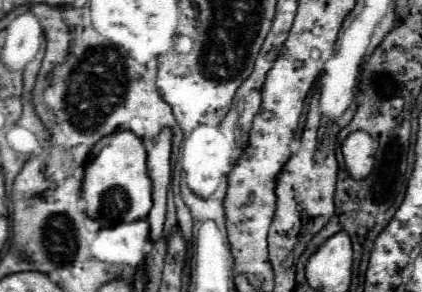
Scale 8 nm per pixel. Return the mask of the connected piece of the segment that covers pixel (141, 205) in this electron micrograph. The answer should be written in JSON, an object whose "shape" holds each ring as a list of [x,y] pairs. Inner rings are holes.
{"shape":[[[116,131],[100,139],[94,149],[102,149],[86,163],[86,175],[82,183],[82,195],[86,201],[86,213],[102,227],[144,219],[152,207],[152,179],[146,167],[144,141],[132,131]]]}

